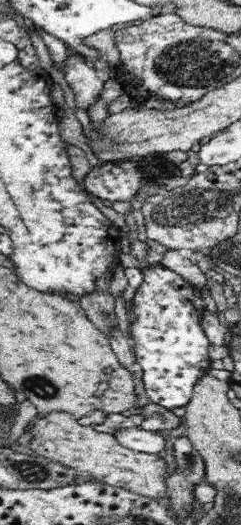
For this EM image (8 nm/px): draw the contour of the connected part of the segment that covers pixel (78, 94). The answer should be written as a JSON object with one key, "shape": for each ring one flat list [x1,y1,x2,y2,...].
{"shape":[[68,53,64,63,64,77,75,95,77,107,91,106,102,93,104,81,98,78,95,68,88,67,88,63,78,54]]}

